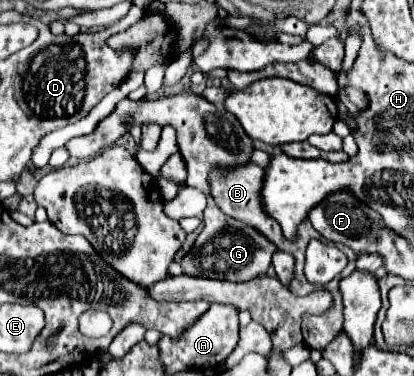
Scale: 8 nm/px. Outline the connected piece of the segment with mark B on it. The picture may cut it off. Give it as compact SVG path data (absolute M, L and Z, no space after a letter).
M246 162L244 166L232 166L232 170L212 170L212 184L210 184L210 190L212 190L212 198L214 202L220 206L220 210L240 222L246 222L248 226L252 226L254 230L260 230L260 234L264 234L270 242L276 244L278 250L282 252L288 252L296 258L296 266L294 266L294 276L292 276L292 282L288 284L288 290L296 296L306 296L314 290L314 284L310 284L305 275L302 274L302 264L305 264L305 251L306 244L310 242L311 238L318 238L318 232L312 228L312 224L308 220L304 220L300 226L298 226L298 232L296 232L296 240L286 240L280 226L264 214L262 210L262 204L260 204L260 188L262 188L262 178L264 178L264 170L254 164L254 162Z

